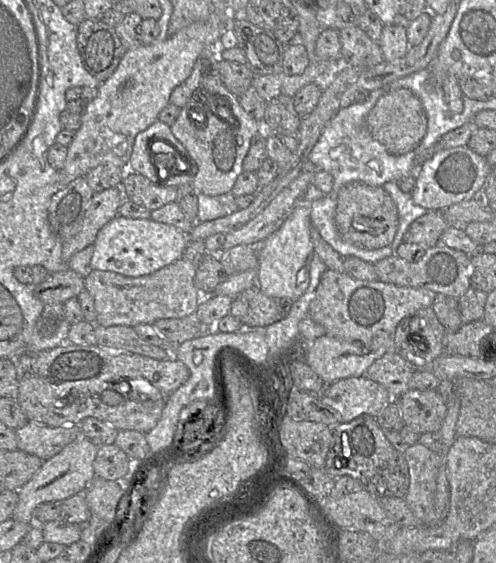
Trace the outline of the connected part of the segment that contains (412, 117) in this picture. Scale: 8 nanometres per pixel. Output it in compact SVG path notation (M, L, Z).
M407 88L386 91L366 116L366 127L372 138L392 155L414 150L427 132L427 116L421 100Z

